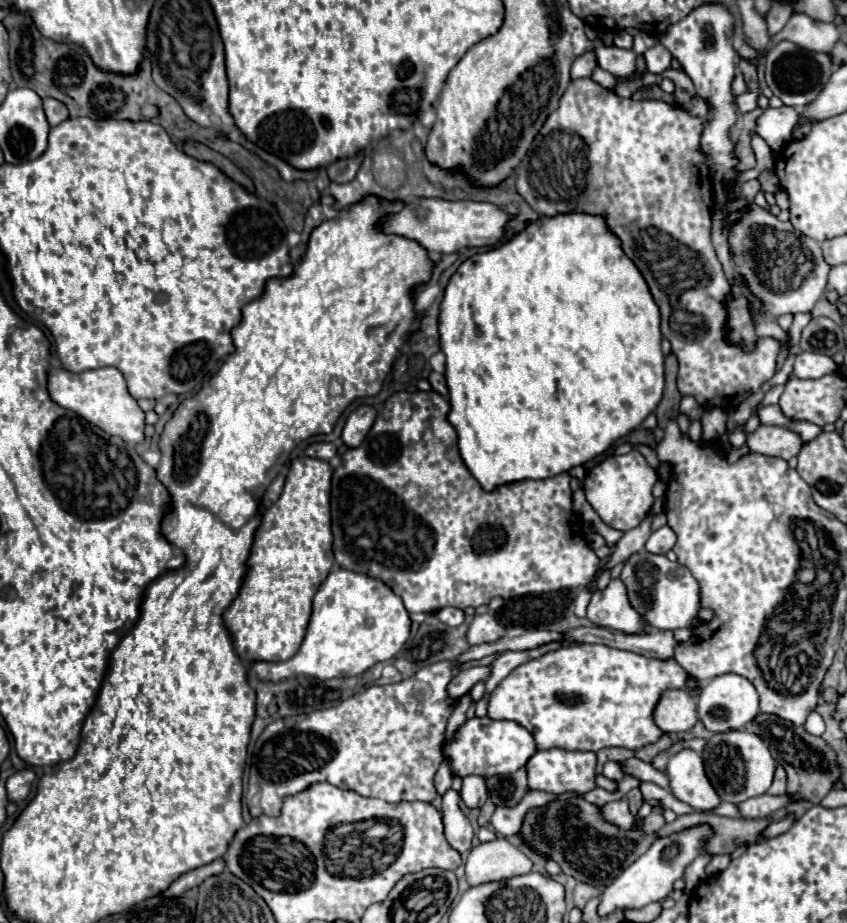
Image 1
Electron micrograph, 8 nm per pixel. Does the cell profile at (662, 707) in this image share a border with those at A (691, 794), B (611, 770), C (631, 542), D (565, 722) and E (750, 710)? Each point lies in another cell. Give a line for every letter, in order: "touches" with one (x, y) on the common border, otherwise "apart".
A: apart
B: apart
C: apart
D: touches (657, 703)
E: touches (696, 710)

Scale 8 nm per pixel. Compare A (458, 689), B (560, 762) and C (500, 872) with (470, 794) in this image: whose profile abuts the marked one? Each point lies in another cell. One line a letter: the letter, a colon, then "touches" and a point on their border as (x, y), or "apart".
A: apart
B: apart
C: apart

